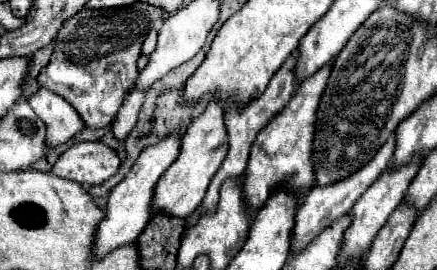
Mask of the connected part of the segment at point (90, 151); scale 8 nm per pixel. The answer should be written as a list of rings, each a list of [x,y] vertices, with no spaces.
[[[74,143],[56,161],[52,173],[62,179],[76,181],[80,185],[100,185],[108,181],[120,167],[120,157],[108,145]]]

